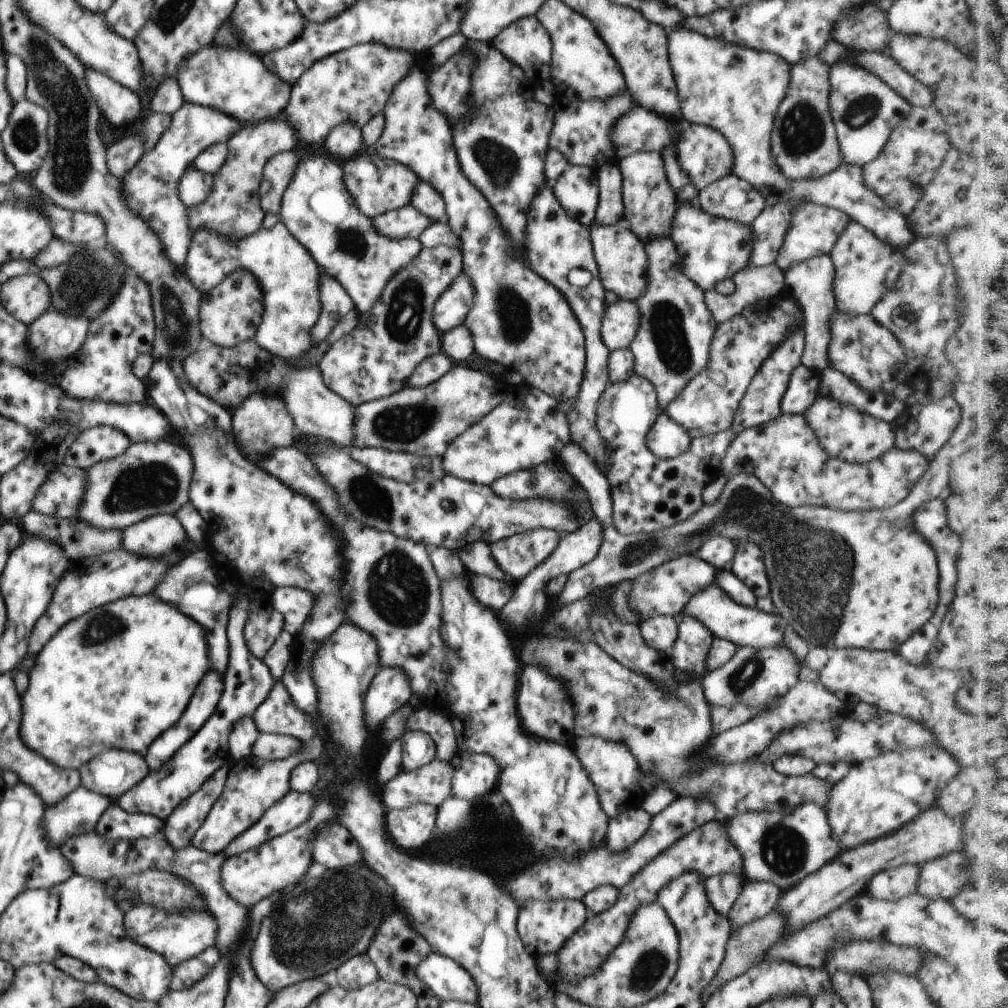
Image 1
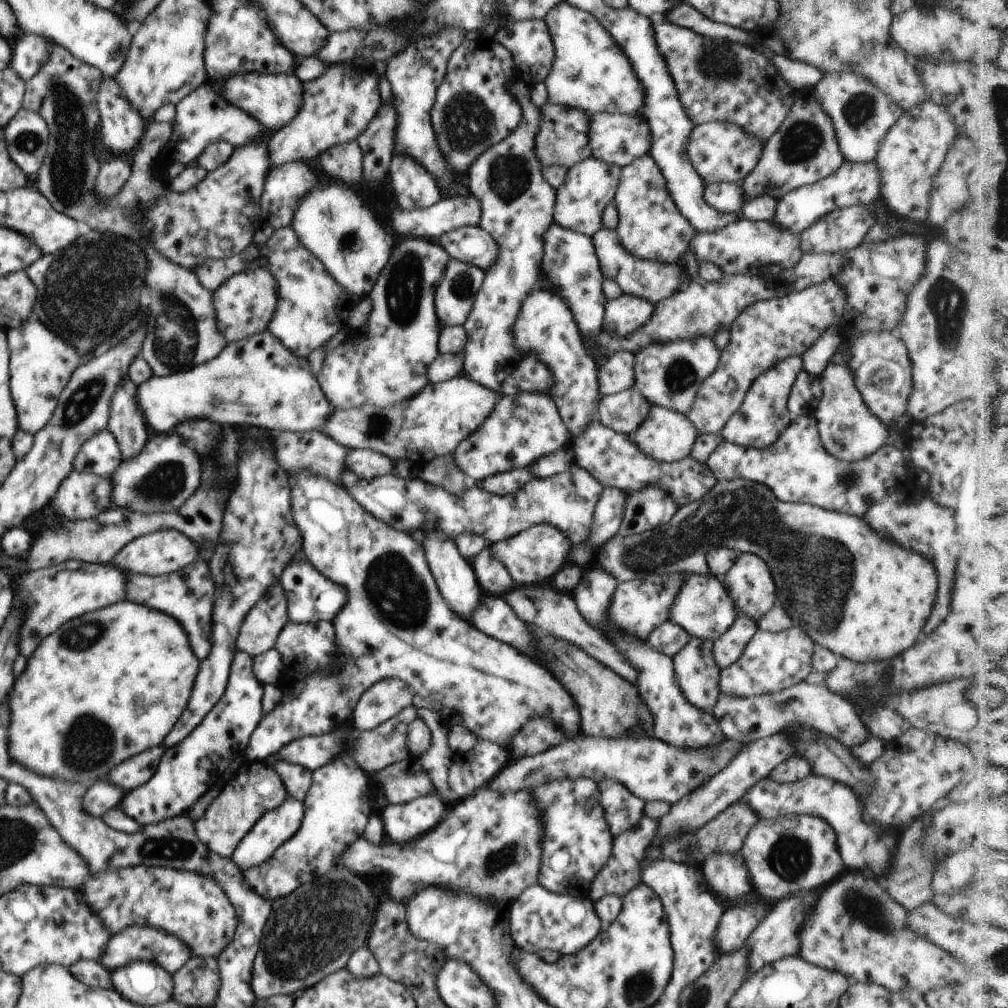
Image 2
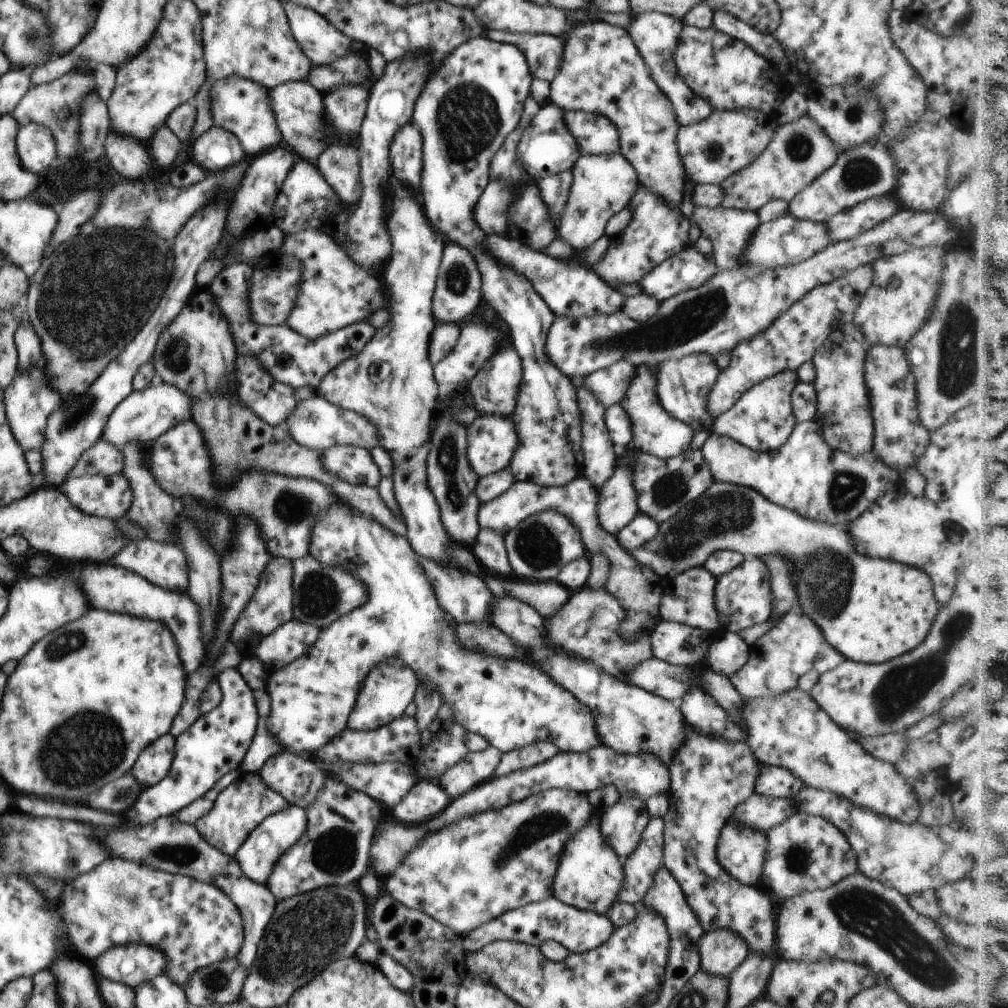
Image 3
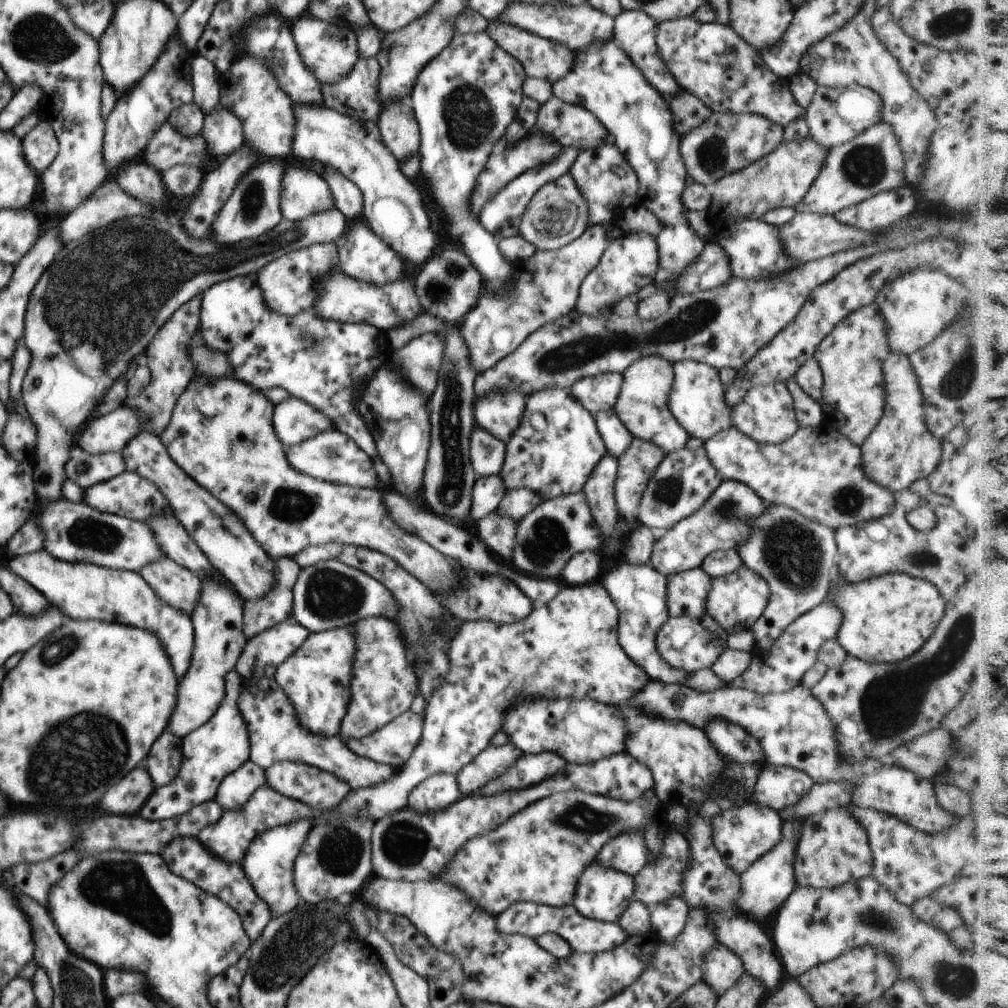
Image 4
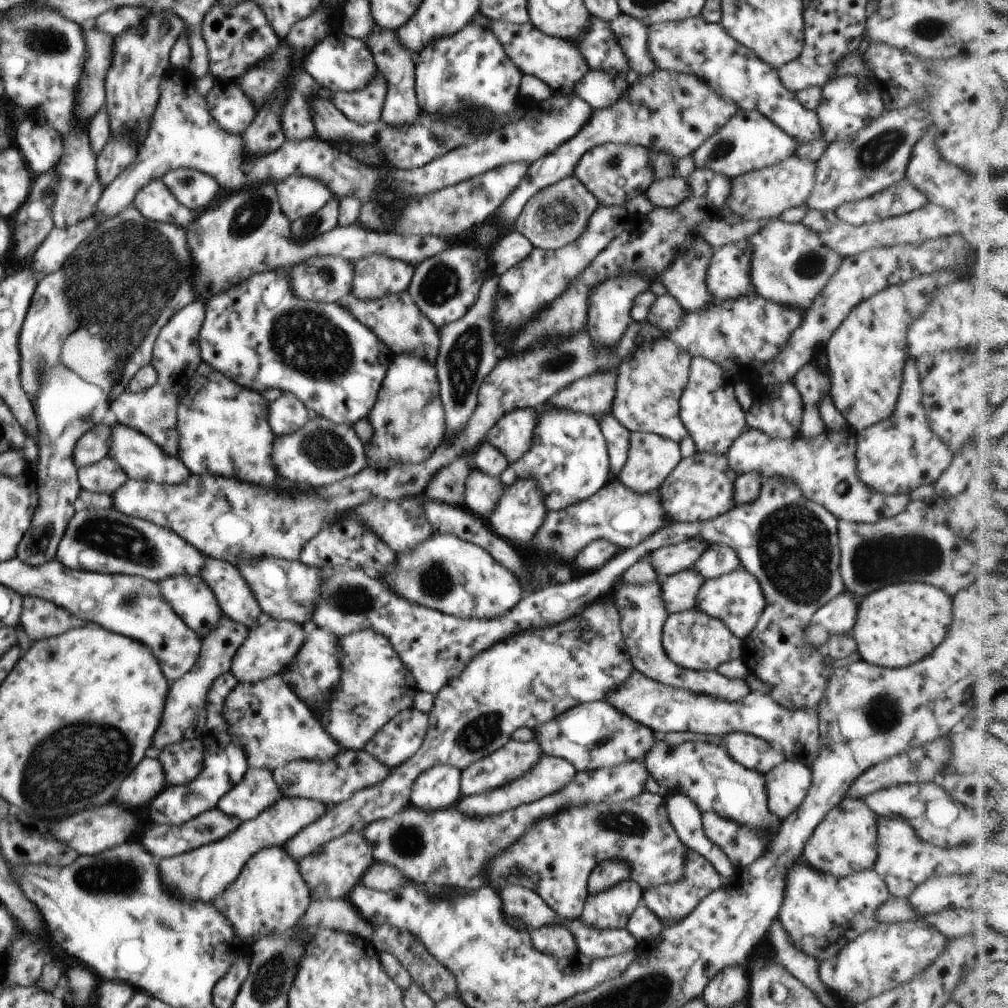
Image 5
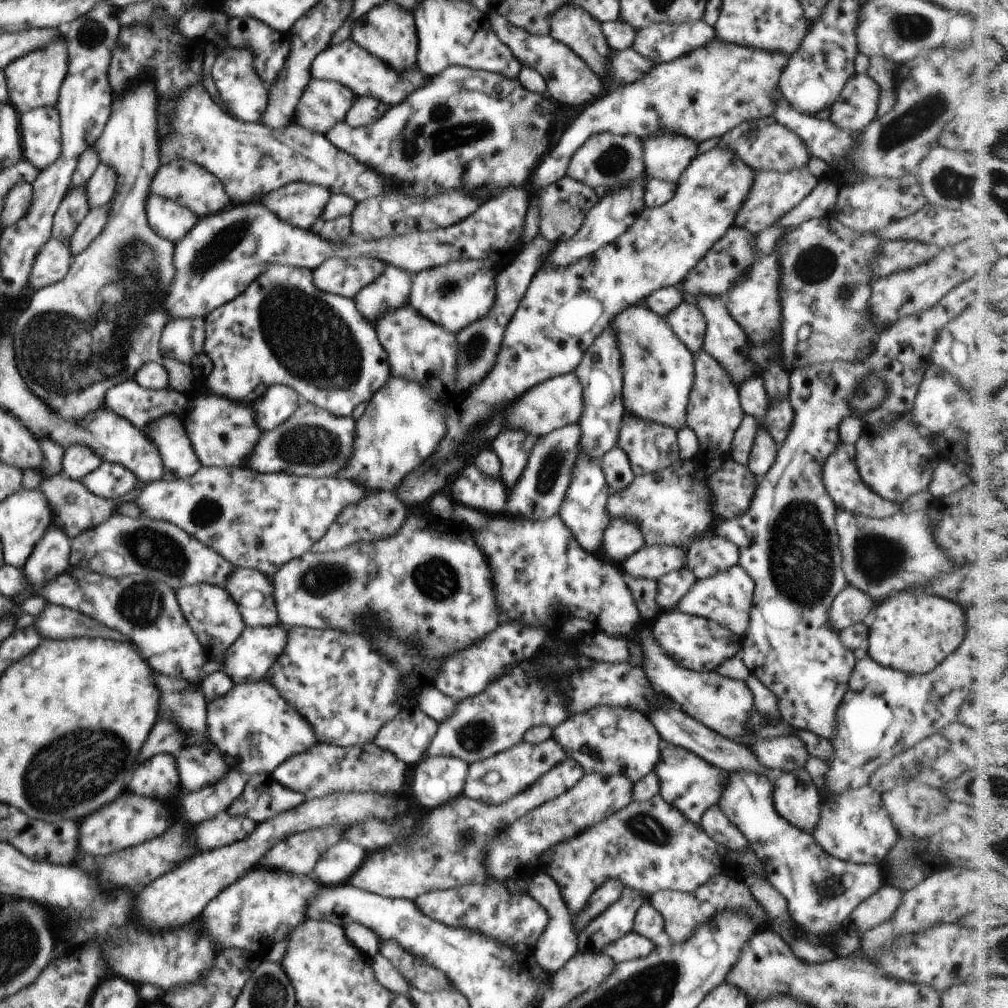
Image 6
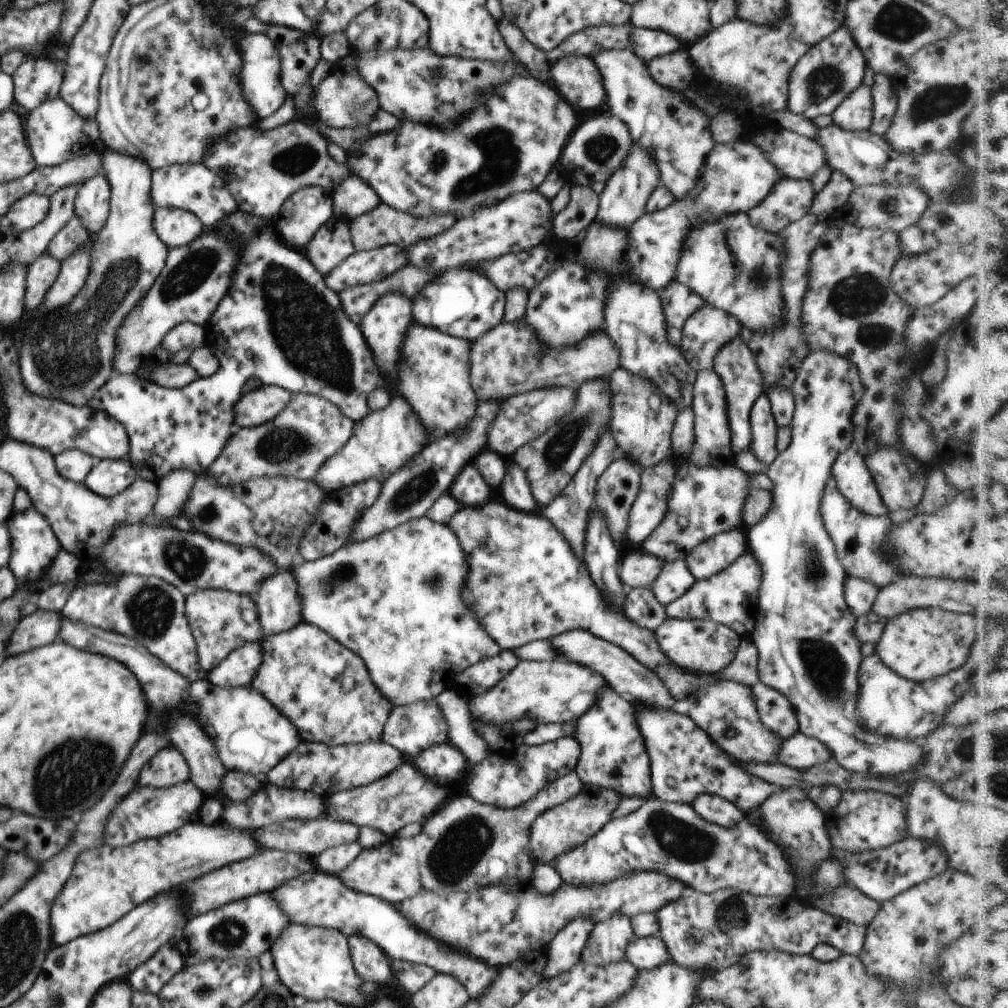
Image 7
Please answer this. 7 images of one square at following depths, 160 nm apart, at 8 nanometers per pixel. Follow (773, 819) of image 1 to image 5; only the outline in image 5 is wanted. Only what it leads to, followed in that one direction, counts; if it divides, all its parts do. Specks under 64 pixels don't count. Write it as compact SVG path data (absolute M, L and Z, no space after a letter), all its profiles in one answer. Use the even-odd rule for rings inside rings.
M844 798L836 804L806 842L802 854L804 864L822 872L826 876L842 878L850 874L874 869L878 856L878 836L876 828L878 816L864 804L863 799Z

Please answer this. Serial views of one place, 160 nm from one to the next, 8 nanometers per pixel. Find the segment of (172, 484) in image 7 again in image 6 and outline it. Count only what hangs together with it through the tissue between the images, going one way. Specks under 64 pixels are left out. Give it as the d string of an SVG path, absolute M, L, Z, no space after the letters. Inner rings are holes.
M174 414L162 416L145 429L145 434L154 442L162 456L163 480L190 478L200 470L200 460L196 460L184 424L178 416Z

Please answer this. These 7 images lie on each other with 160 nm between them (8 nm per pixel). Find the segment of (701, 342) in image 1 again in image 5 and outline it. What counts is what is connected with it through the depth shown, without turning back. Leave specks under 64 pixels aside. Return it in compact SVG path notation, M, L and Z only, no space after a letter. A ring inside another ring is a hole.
M691 358L688 384L680 396L679 414L699 452L726 454L730 444L747 429L744 412L736 400L730 376L708 358Z

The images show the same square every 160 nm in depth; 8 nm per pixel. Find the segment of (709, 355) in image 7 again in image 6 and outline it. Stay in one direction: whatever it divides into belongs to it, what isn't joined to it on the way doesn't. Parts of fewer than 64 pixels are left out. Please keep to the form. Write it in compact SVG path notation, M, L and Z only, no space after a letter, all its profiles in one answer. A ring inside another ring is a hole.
M682 302L665 319L668 326L672 328L672 332L682 339L683 344L692 352L692 355L703 350L706 320L697 306Z

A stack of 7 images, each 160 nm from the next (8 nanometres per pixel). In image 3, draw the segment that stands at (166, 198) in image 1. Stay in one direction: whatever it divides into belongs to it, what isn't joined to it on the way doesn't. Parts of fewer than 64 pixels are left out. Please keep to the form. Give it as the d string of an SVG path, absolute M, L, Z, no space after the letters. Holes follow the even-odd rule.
M230 75L214 82L210 96L214 124L232 131L245 155L255 157L283 144L280 129L274 120L269 90L265 86L238 75Z

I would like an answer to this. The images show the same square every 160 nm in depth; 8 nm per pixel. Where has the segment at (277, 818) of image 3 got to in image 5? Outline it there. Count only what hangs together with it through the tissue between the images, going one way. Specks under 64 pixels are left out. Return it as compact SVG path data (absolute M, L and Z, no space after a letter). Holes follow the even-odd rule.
M282 845L268 846L256 852L242 868L234 884L211 904L216 904L216 908L228 918L236 935L247 946L272 932L280 934L293 928L312 902L310 888L300 876L298 863Z

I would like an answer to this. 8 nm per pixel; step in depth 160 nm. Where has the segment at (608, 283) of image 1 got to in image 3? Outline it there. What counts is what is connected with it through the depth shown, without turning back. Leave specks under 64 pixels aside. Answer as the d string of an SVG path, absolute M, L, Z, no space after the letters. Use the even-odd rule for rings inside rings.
M688 246L649 271L639 286L642 292L663 302L678 293L701 287L717 271L713 254L704 255L694 246Z

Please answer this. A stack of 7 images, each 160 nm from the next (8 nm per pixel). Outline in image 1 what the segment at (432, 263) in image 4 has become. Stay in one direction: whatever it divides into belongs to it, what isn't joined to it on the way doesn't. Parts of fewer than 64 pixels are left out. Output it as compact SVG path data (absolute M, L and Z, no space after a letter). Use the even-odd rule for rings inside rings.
M464 271L436 299L432 322L440 334L464 325L476 296L473 282Z

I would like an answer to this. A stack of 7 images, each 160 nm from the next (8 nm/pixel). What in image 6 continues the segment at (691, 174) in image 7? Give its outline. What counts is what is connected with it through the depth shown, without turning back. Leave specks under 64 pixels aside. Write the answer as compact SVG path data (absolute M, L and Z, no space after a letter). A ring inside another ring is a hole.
M564 4L562 8L558 8L552 14L554 16L548 22L550 36L568 46L601 80L604 80L604 72L606 72L606 64L608 64L606 58L610 56L612 49L608 47L602 33L601 23L592 18L586 10L578 8L576 4ZM658 132L658 136L642 138L644 144L644 166L649 177L667 182L679 183L678 178L688 168L690 162L698 155L699 144L694 140L686 140L682 136L668 136L666 132Z

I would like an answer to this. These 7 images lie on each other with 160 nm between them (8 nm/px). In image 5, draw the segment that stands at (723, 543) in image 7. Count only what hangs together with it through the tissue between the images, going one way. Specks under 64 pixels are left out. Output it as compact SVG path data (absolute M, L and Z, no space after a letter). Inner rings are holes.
M712 544L706 548L693 569L706 579L716 579L729 574L740 567L738 554L730 546Z

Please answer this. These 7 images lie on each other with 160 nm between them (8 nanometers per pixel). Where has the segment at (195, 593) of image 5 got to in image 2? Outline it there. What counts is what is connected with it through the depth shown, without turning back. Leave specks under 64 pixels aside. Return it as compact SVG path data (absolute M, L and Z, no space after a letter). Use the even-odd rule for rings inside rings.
M161 529L155 533L130 541L126 547L108 562L111 562L112 565L118 567L122 572L140 573L155 577L175 573L188 566L188 564L197 562L198 554L198 546L187 536L180 534L174 529Z

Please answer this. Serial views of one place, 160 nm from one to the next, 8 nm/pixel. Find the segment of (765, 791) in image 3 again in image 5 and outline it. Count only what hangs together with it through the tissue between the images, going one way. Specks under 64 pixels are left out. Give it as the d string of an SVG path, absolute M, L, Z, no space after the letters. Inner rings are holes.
M785 761L764 773L768 810L785 821L801 806L812 786L811 768L799 761Z

